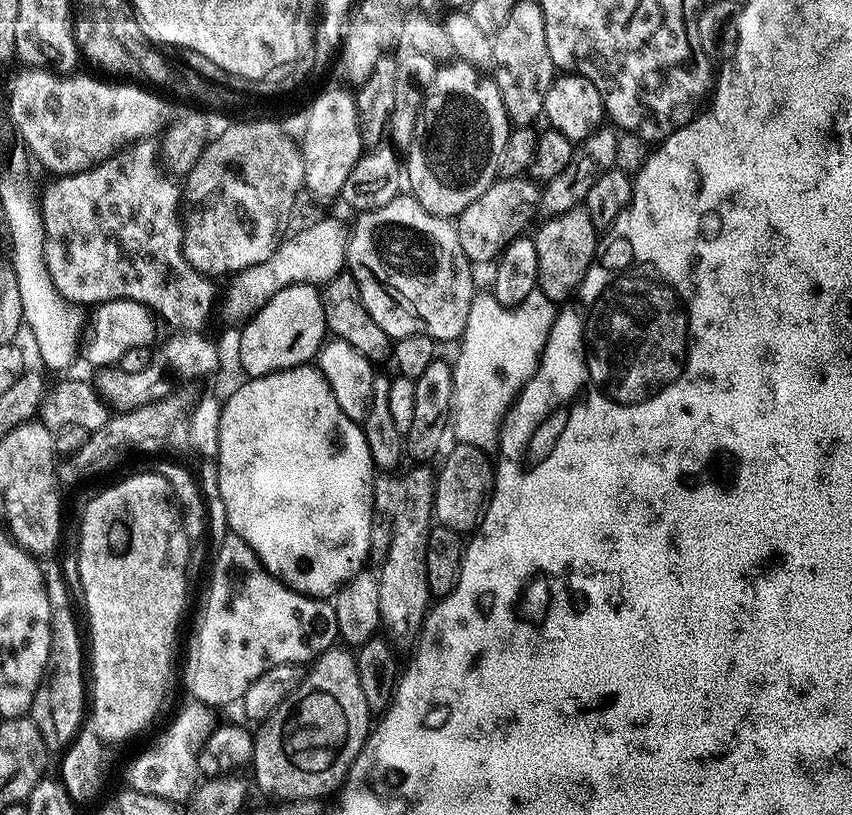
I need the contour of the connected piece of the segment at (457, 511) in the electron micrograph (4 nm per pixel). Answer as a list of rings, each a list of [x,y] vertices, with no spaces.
[[[476,444],[458,445],[436,472],[436,493],[432,503],[435,523],[461,534],[471,533],[484,514],[484,505],[492,491],[493,475],[493,457],[488,457]]]

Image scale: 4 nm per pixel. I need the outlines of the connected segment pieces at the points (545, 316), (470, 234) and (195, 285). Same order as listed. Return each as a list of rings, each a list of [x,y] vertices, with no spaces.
[[[539,290],[529,294],[516,308],[499,304],[491,291],[477,291],[466,318],[464,335],[458,341],[460,353],[452,364],[454,394],[450,424],[453,429],[499,429],[512,401],[536,373],[557,311],[557,305]]]
[[[505,176],[497,178],[486,190],[486,194],[478,194],[466,210],[462,210],[455,221],[456,233],[460,236],[462,250],[473,265],[491,265],[499,257],[504,248],[517,236],[532,219],[537,219],[541,200],[541,185],[524,176]]]
[[[155,139],[138,140],[135,144],[127,145],[113,152],[94,167],[87,168],[85,172],[78,172],[75,176],[62,176],[51,182],[53,184],[45,190],[40,204],[38,202],[38,216],[44,223],[43,235],[46,239],[43,241],[42,249],[45,254],[45,262],[48,264],[49,277],[52,280],[51,287],[61,301],[69,300],[70,303],[76,304],[81,300],[84,304],[95,306],[105,304],[107,300],[133,300],[138,304],[146,305],[163,323],[165,320],[166,323],[173,324],[176,328],[185,328],[188,332],[200,332],[207,326],[208,319],[212,316],[212,307],[215,304],[217,307],[218,304],[218,288],[216,292],[215,286],[212,285],[215,283],[206,278],[203,272],[197,272],[196,268],[190,266],[190,262],[184,257],[186,228],[182,223],[182,188],[181,185],[179,188],[175,184],[177,181],[162,167],[162,152]]]

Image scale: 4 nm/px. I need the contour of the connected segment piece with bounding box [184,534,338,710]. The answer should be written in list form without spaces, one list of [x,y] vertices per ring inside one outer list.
[[[238,535],[225,536],[217,548],[220,549],[216,552],[216,561],[208,576],[208,589],[200,604],[196,629],[188,640],[188,661],[184,664],[184,684],[192,695],[189,697],[195,703],[207,704],[213,710],[219,710],[223,704],[235,705],[243,700],[247,688],[272,667],[283,664],[307,665],[338,640],[336,609],[328,612],[327,599],[303,596],[287,588],[277,576],[268,580],[271,574],[260,565],[258,557],[252,560],[254,550]]]

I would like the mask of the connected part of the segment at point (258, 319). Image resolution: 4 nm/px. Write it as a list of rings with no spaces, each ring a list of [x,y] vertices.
[[[291,284],[266,306],[262,306],[243,325],[244,333],[240,336],[240,364],[244,367],[244,376],[259,378],[270,374],[268,368],[275,372],[286,372],[317,359],[317,355],[326,343],[326,314],[321,300],[321,289],[315,284]]]

